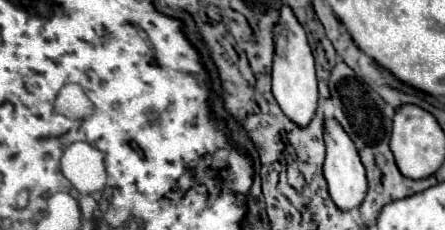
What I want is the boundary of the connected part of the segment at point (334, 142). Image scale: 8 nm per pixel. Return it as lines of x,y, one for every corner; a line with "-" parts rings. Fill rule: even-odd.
327,117
323,125
325,125
323,139
325,139
325,147
327,147
327,157
323,163
323,175
325,175
327,185
329,185
329,195
339,209
347,211
347,209
359,207
365,193
367,193
367,179
365,179
365,169
359,161
357,149
353,145
353,141
349,139
349,135
345,133
345,129
341,127
341,123
337,123
335,117

